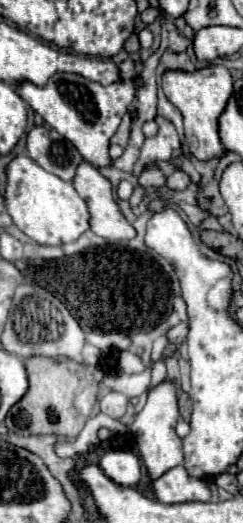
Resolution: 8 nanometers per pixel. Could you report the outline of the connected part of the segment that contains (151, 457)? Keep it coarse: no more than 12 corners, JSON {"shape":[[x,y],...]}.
{"shape":[[176,385],[150,389],[130,433],[150,479],[184,459]]}

